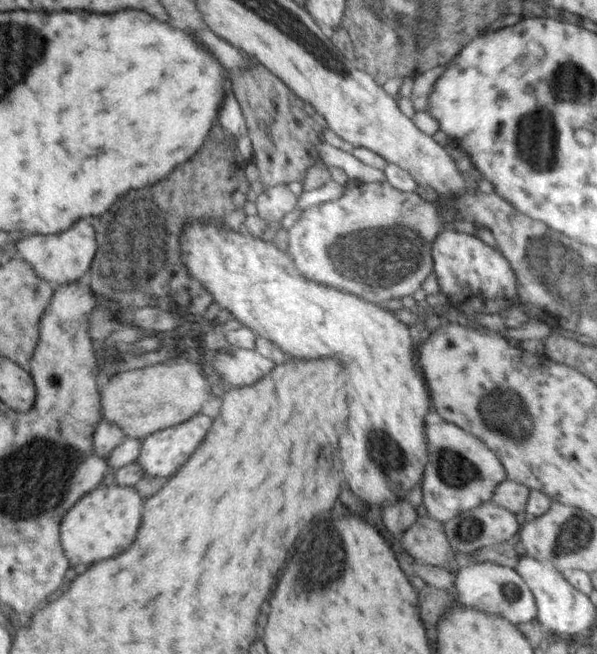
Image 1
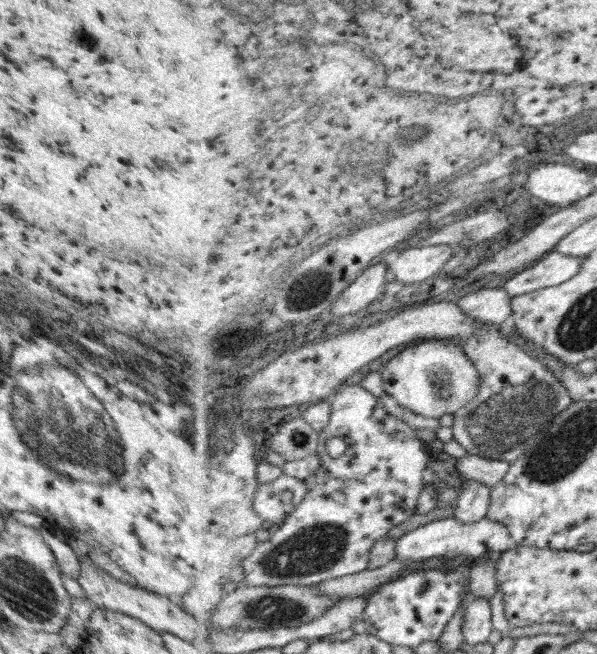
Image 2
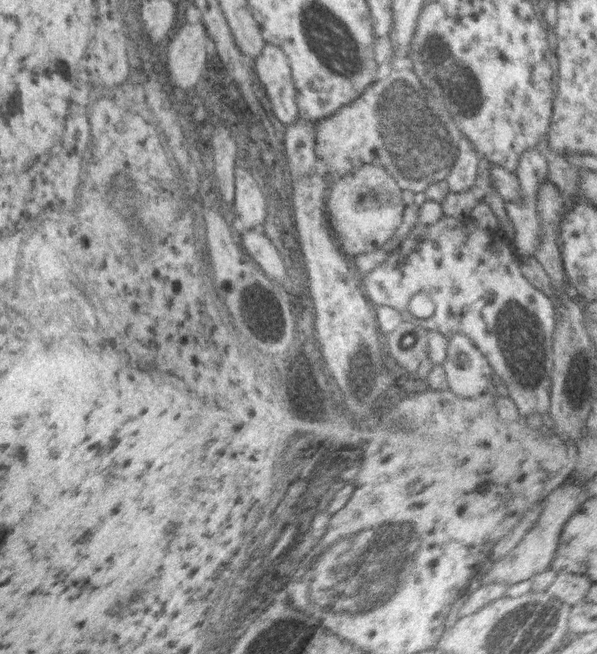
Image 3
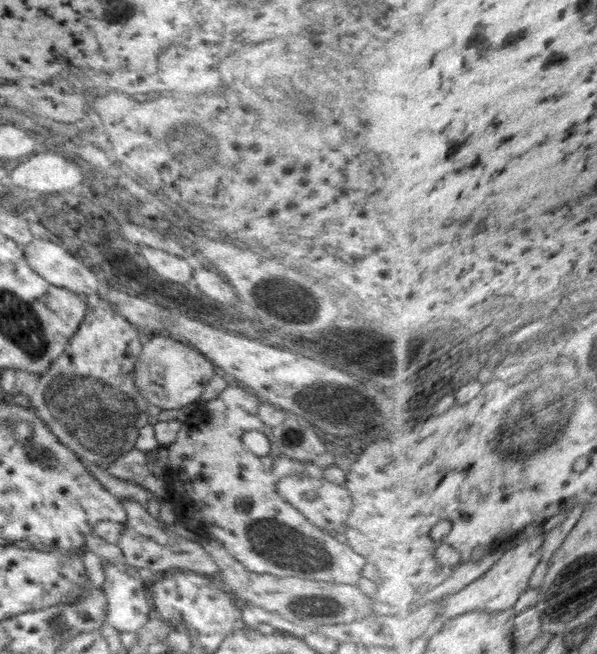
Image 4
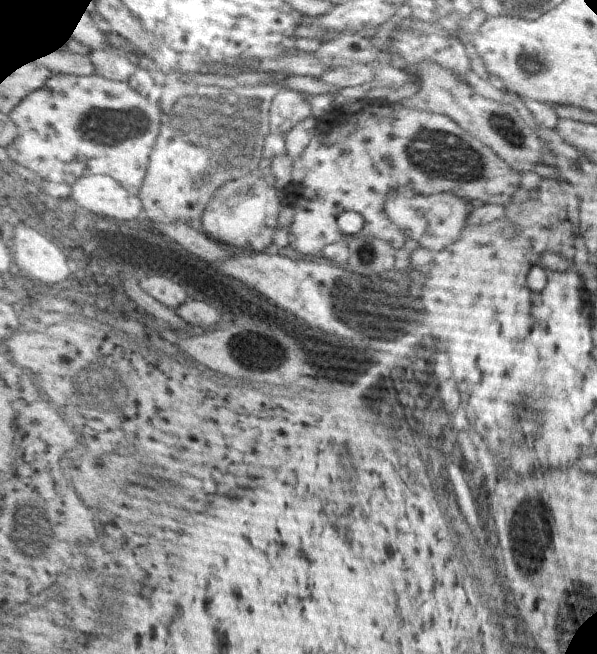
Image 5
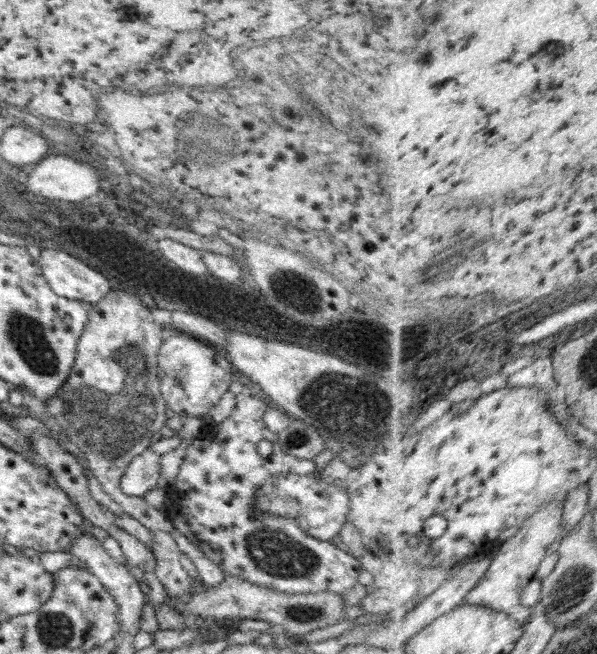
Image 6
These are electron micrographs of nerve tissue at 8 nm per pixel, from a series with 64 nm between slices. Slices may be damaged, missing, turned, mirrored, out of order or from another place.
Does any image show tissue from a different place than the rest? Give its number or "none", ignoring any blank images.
1

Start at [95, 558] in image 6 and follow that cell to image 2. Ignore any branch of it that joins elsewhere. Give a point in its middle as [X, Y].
[477, 626]

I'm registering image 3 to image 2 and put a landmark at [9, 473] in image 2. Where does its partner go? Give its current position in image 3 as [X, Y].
[404, 632]

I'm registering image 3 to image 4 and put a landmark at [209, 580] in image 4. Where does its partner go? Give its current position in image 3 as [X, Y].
[568, 267]

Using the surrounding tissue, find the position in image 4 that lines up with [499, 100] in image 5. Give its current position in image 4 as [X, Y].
[286, 622]

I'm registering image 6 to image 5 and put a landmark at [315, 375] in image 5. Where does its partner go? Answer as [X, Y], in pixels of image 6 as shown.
[354, 316]

